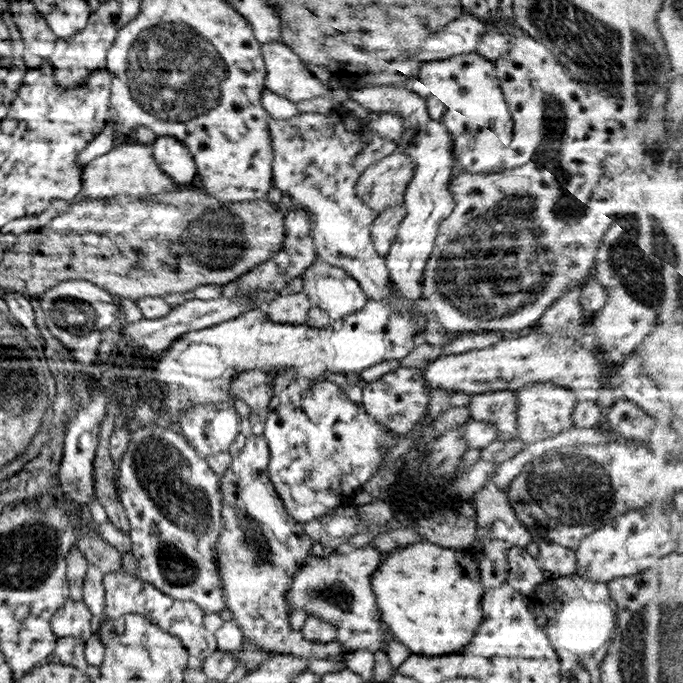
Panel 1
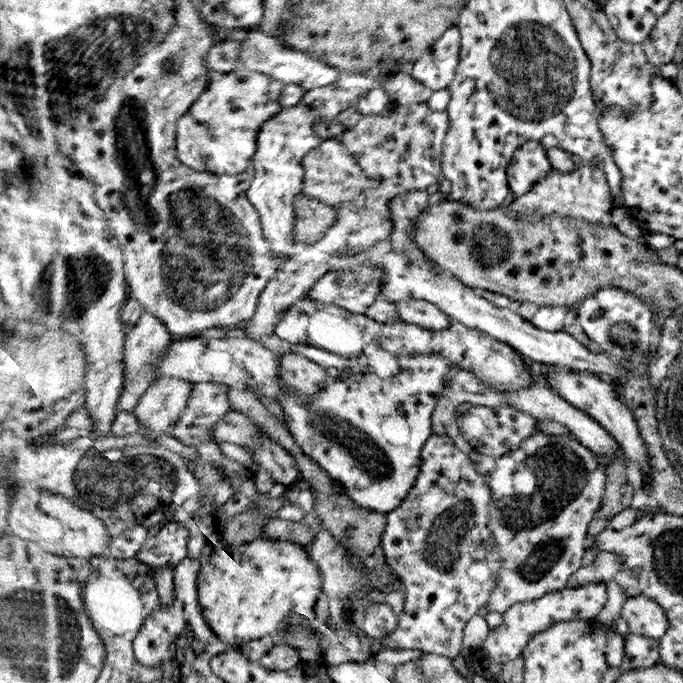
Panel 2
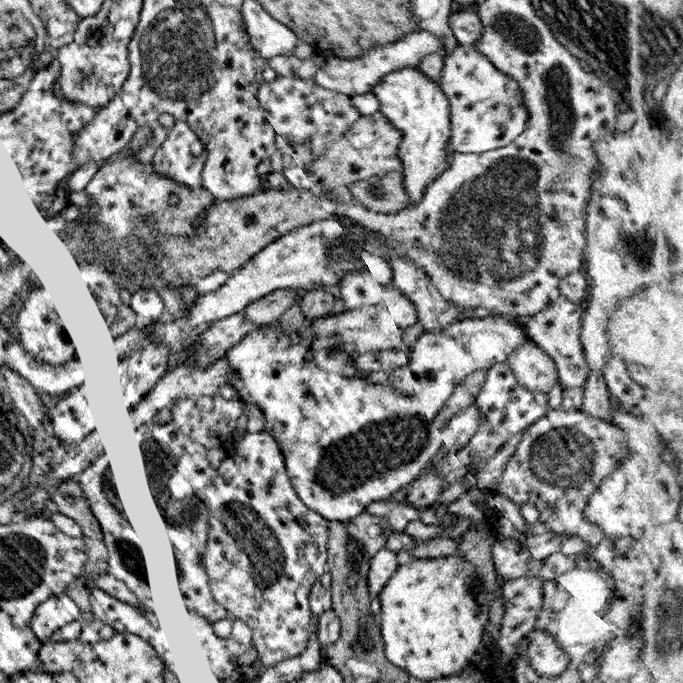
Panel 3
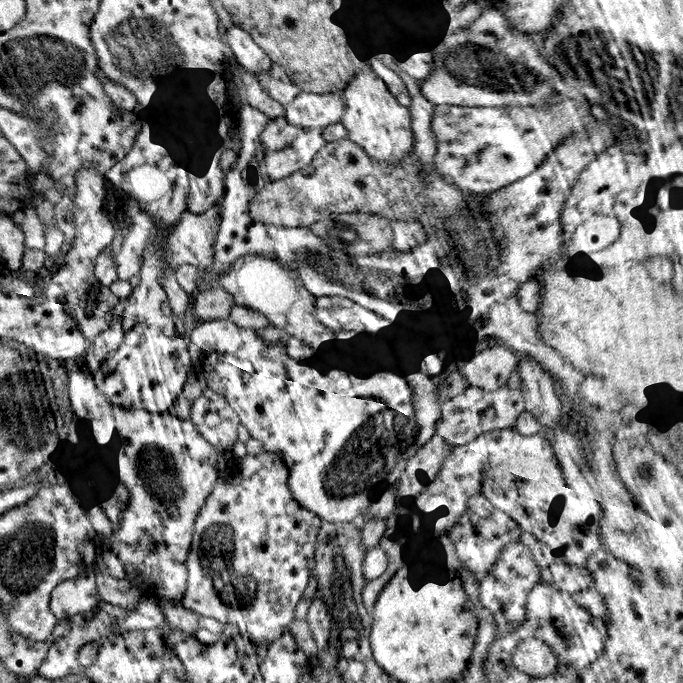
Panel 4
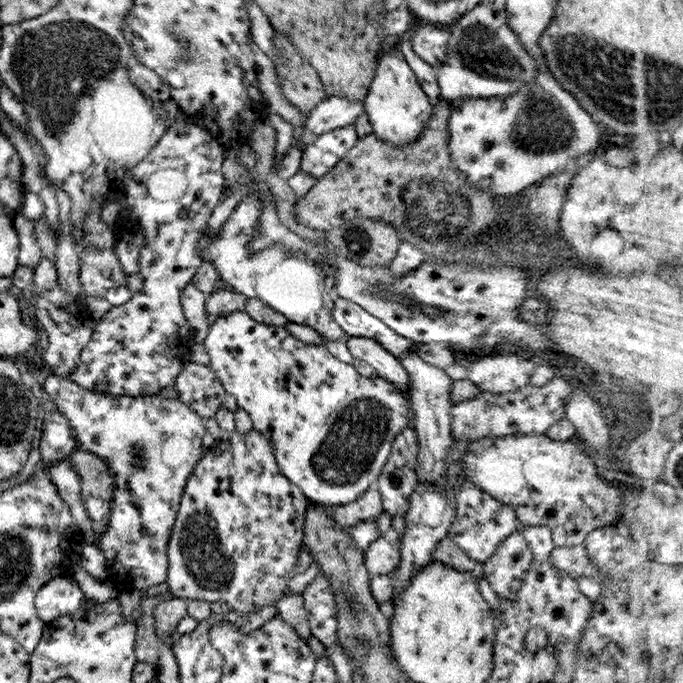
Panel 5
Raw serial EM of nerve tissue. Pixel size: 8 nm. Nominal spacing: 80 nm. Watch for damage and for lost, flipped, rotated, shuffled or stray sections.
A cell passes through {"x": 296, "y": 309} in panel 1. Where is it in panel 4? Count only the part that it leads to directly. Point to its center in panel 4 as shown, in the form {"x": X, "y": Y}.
{"x": 218, "y": 304}

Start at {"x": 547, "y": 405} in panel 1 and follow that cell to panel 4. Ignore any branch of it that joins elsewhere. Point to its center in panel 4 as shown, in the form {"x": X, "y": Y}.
{"x": 489, "y": 369}

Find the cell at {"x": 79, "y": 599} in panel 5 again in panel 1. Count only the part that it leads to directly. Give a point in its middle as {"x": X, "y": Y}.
{"x": 73, "y": 618}

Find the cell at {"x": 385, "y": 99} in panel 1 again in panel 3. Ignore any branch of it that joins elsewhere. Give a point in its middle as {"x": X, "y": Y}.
{"x": 414, "y": 104}

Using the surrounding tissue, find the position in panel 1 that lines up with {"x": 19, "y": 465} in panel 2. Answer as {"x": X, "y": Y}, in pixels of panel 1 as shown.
{"x": 663, "y": 474}

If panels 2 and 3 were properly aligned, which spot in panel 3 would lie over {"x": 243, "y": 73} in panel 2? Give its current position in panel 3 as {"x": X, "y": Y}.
{"x": 465, "y": 48}

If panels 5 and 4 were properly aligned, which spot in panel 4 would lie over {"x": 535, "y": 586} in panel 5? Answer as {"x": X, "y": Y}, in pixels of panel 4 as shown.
{"x": 535, "y": 601}

